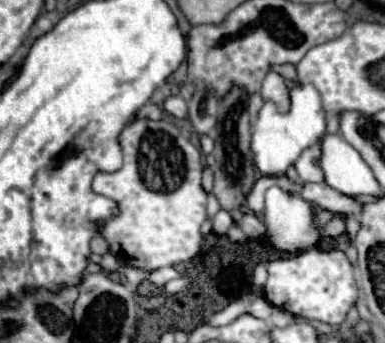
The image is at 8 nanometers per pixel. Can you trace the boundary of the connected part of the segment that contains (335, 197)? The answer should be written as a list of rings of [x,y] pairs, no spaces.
[[[302,183],[302,199],[306,199],[308,203],[312,203],[314,211],[330,211],[330,213],[354,213],[358,215],[360,211],[360,203],[356,203],[354,199],[336,193],[332,187],[328,187],[326,183]]]

